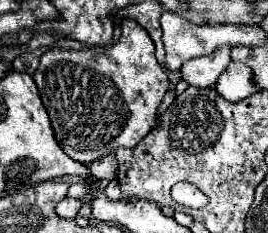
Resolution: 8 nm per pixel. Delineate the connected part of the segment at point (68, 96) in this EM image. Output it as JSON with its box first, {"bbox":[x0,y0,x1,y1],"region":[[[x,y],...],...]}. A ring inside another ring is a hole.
{"bbox":[33,17,169,165],"region":[[[129,17],[123,19],[121,23],[125,23],[121,39],[109,47],[107,55],[99,49],[79,49],[79,51],[49,49],[43,53],[41,63],[33,75],[43,105],[49,113],[57,143],[71,159],[79,163],[89,165],[95,159],[107,155],[109,149],[117,147],[133,149],[153,129],[157,121],[159,103],[169,89],[167,73],[155,59],[155,43],[151,41],[149,33]]]}

